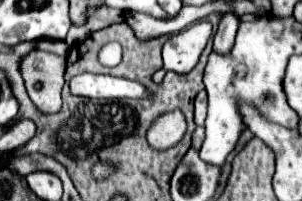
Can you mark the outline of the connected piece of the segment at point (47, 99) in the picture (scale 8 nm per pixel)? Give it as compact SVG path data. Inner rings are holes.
M30 51L20 61L20 73L26 91L42 113L56 113L62 107L60 91L64 87L66 59L44 51Z

